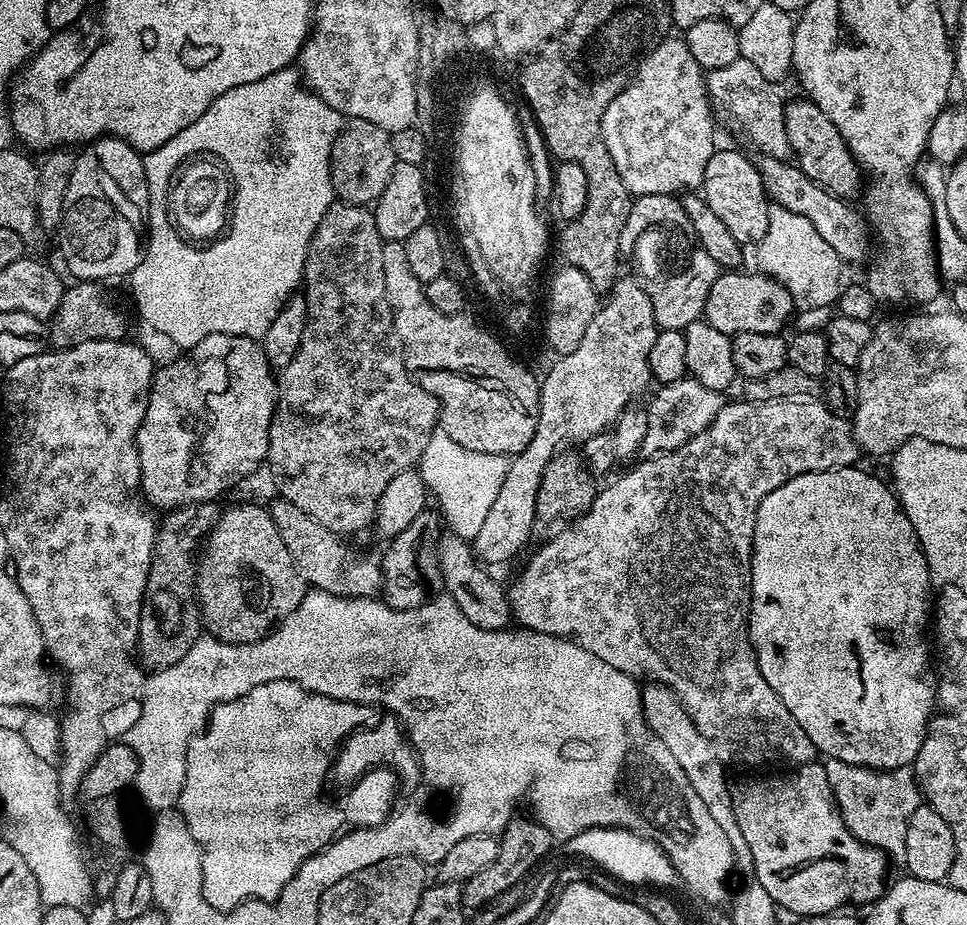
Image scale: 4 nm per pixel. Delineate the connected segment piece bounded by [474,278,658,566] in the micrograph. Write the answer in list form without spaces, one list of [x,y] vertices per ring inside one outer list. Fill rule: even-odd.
[[[617,279],[607,293],[608,301],[597,307],[590,326],[586,326],[586,334],[582,334],[582,342],[574,350],[563,353],[552,364],[552,369],[540,380],[540,413],[538,426],[534,430],[534,438],[530,438],[530,446],[522,450],[520,455],[511,457],[506,470],[506,478],[502,478],[502,490],[498,490],[498,498],[483,509],[484,521],[476,532],[474,552],[485,565],[504,564],[512,560],[524,548],[524,543],[532,536],[532,524],[537,523],[535,516],[536,495],[539,490],[540,476],[546,464],[569,446],[583,445],[594,434],[609,431],[616,420],[633,403],[635,396],[640,396],[653,383],[652,371],[648,365],[650,346],[658,331],[654,318],[654,306],[648,296],[648,289],[639,279]]]

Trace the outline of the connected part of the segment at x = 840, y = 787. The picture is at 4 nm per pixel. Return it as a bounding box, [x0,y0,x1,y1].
[823,759,922,850]

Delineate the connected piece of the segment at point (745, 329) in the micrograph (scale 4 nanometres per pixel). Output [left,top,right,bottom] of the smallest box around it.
[703,270,794,337]

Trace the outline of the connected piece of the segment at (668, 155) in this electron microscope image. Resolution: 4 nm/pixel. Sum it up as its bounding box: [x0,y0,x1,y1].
[600,38,718,197]

